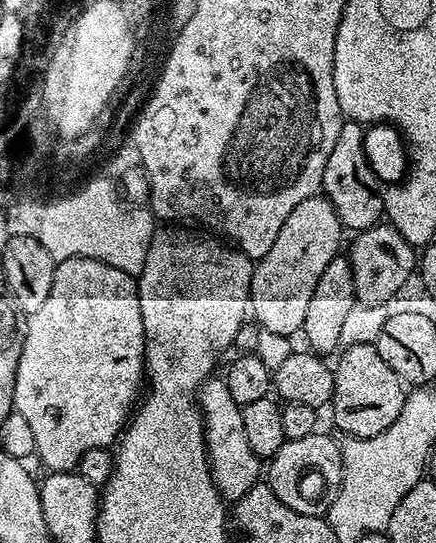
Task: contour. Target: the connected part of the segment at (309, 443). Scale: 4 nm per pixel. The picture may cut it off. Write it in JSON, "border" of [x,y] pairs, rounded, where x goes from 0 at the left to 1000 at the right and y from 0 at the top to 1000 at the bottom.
{"border":[[[725,794],[700,801],[700,808],[651,810],[642,827],[617,843],[608,864],[610,891],[672,941],[690,941],[690,948],[739,952],[764,934],[787,895],[787,840],[778,829],[778,812],[759,807],[743,794]]]}

